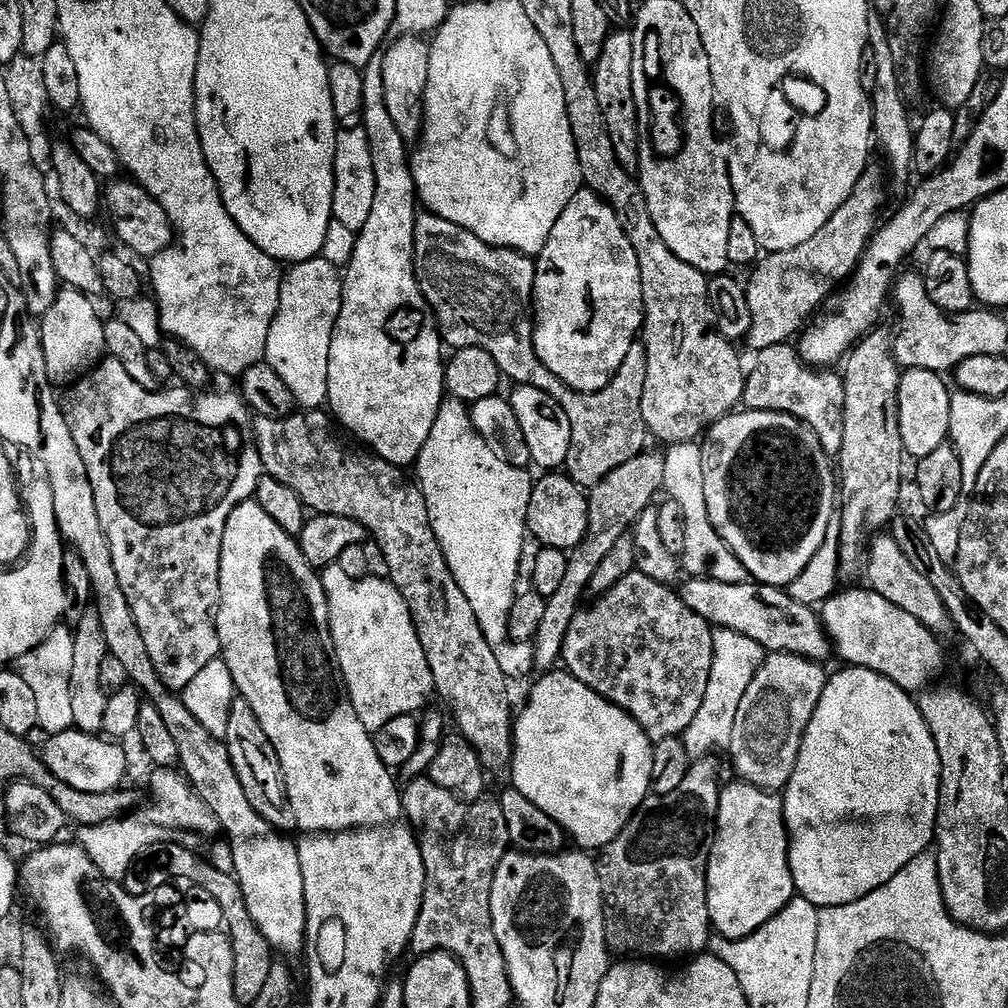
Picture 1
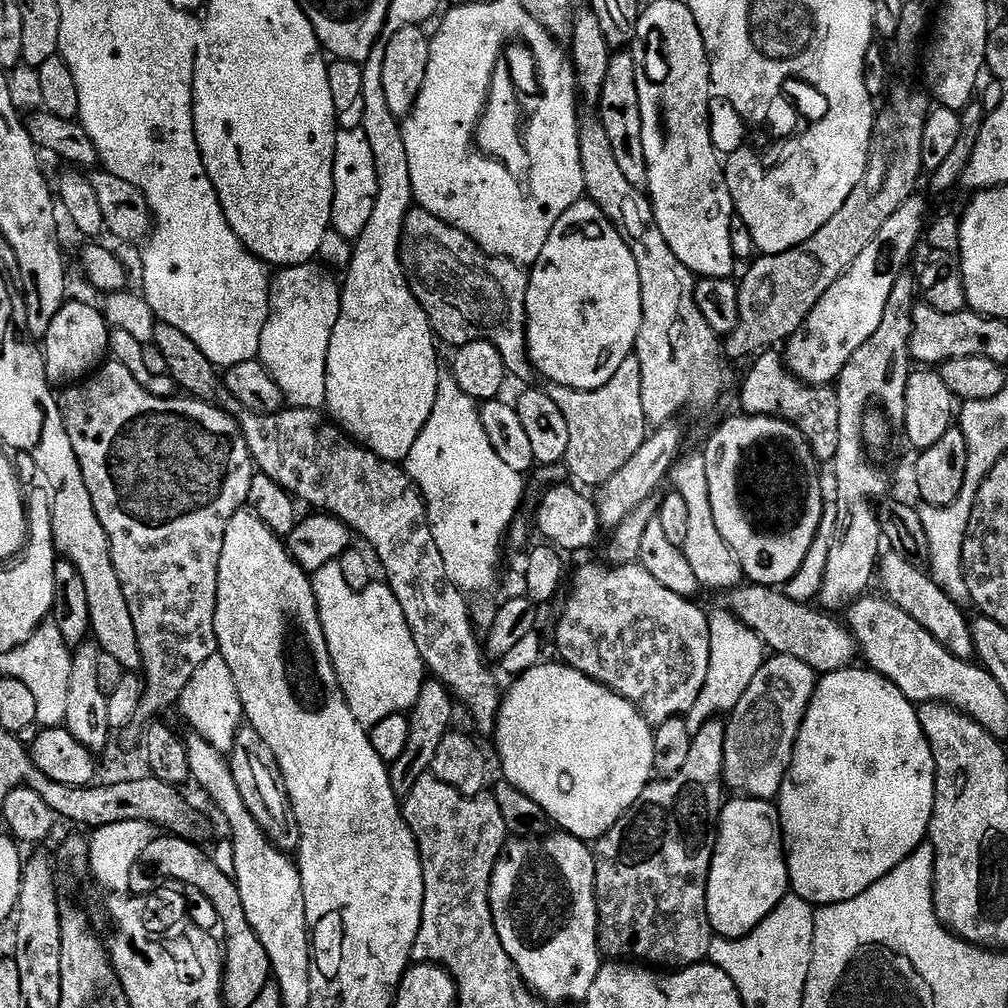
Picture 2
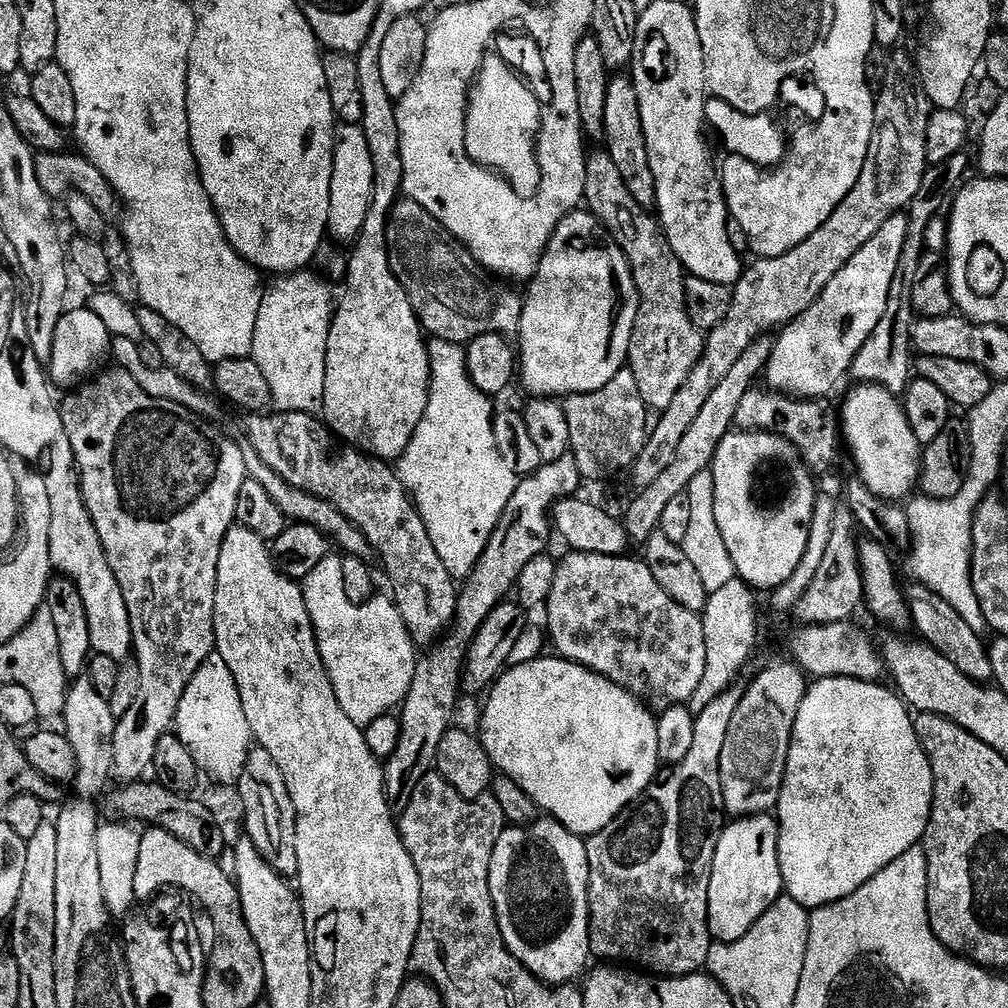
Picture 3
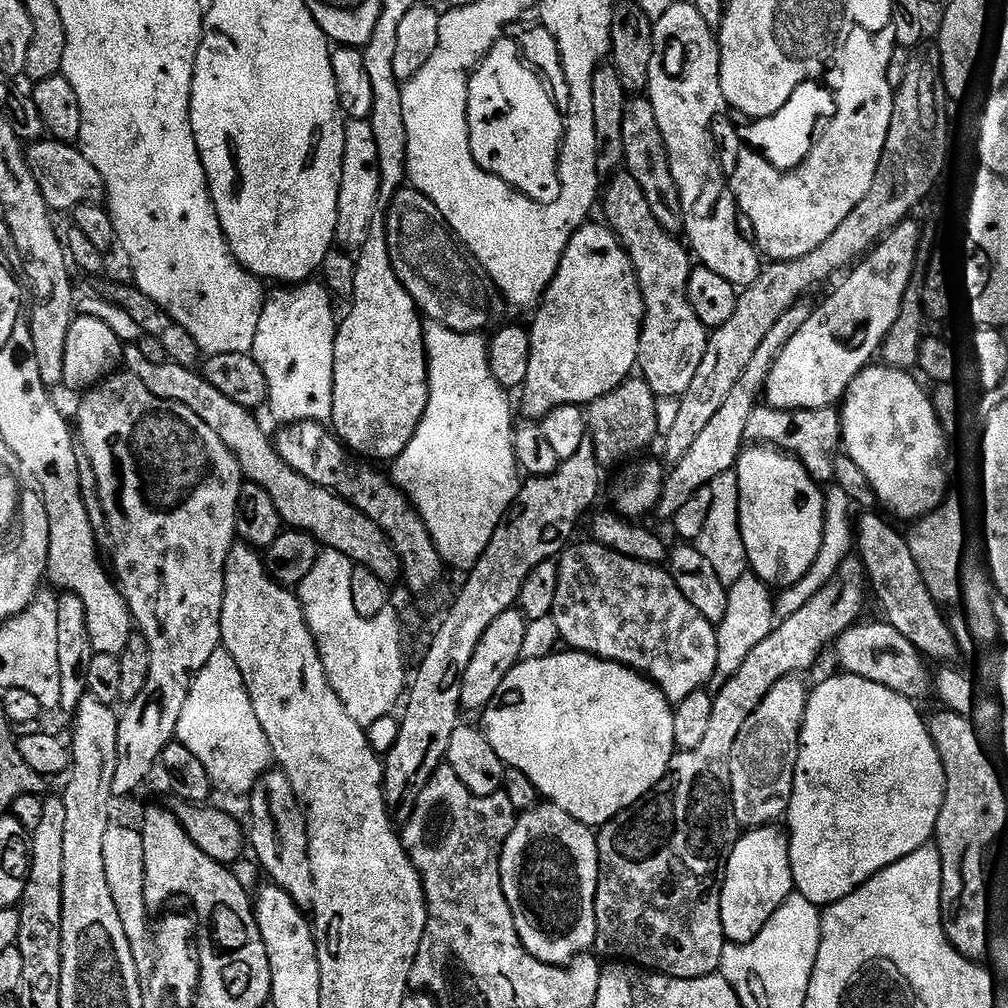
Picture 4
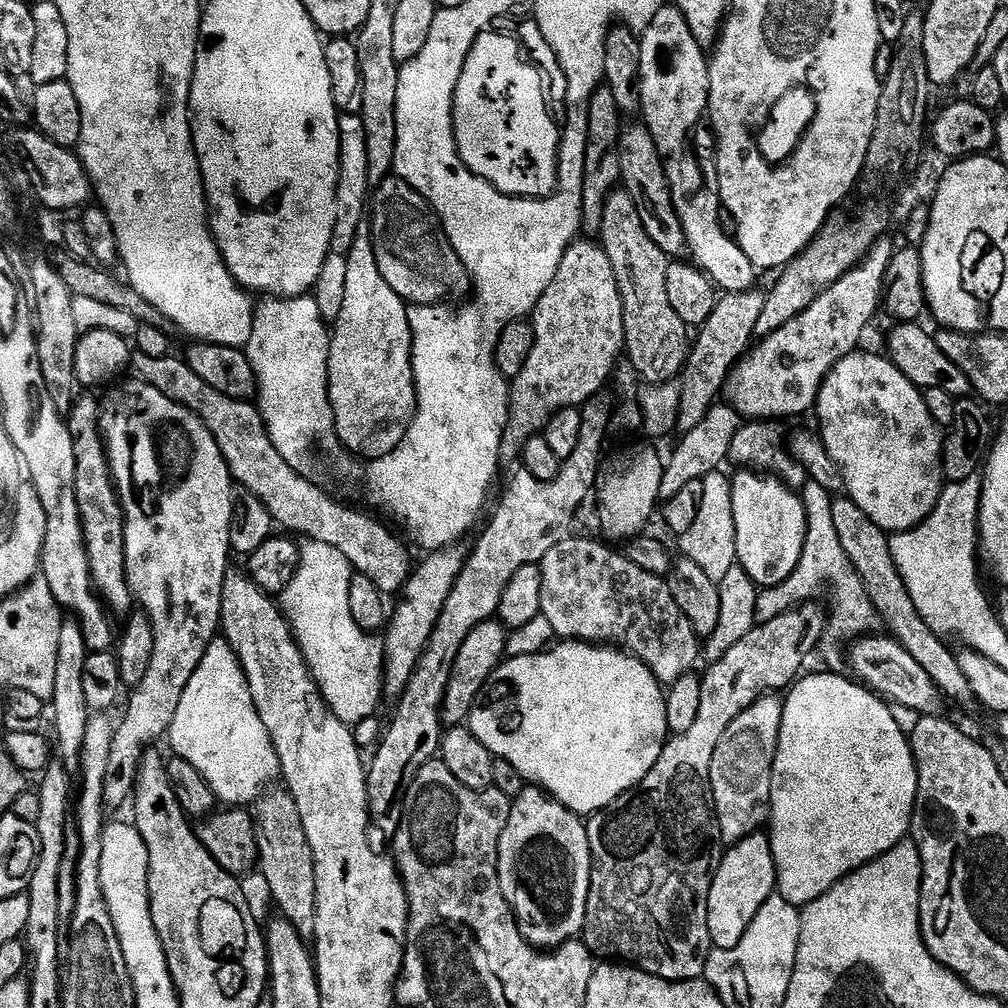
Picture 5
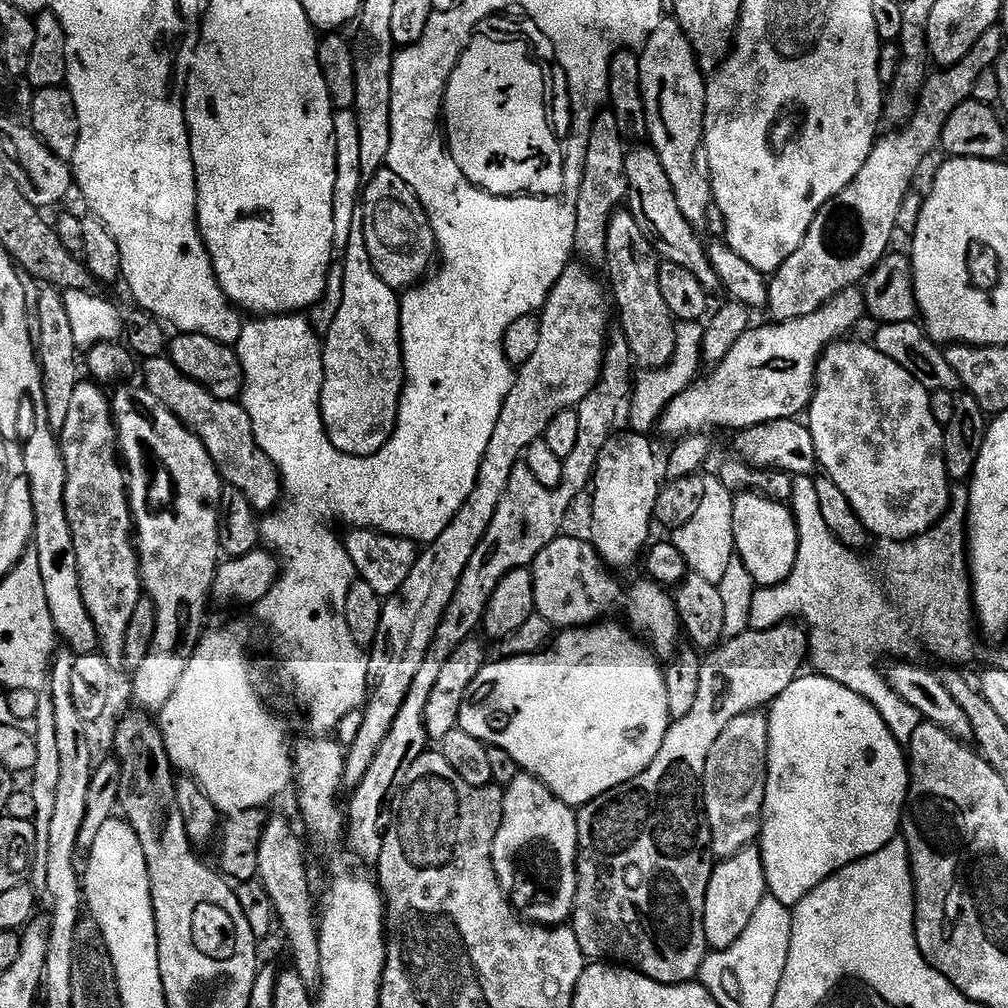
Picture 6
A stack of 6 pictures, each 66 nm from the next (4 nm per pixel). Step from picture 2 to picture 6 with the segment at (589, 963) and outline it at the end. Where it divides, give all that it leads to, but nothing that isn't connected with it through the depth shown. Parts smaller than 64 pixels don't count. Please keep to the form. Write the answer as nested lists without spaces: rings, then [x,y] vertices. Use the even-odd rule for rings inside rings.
[[[521,770],[514,782],[504,788],[504,821],[494,838],[492,861],[513,908],[527,923],[537,926],[564,926],[576,909],[576,859],[578,826],[573,805],[562,802],[547,786],[530,773]]]

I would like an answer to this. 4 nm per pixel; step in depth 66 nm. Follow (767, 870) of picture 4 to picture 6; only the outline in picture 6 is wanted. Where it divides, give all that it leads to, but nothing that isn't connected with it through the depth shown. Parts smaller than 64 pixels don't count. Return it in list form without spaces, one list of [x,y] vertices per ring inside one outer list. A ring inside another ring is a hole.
[[[759,847],[744,848],[730,859],[719,861],[713,867],[710,886],[706,890],[704,925],[709,949],[734,946],[734,942],[742,938],[742,930],[750,926],[750,918],[754,918],[754,910],[758,910],[758,902],[762,902],[767,891],[768,883]]]

